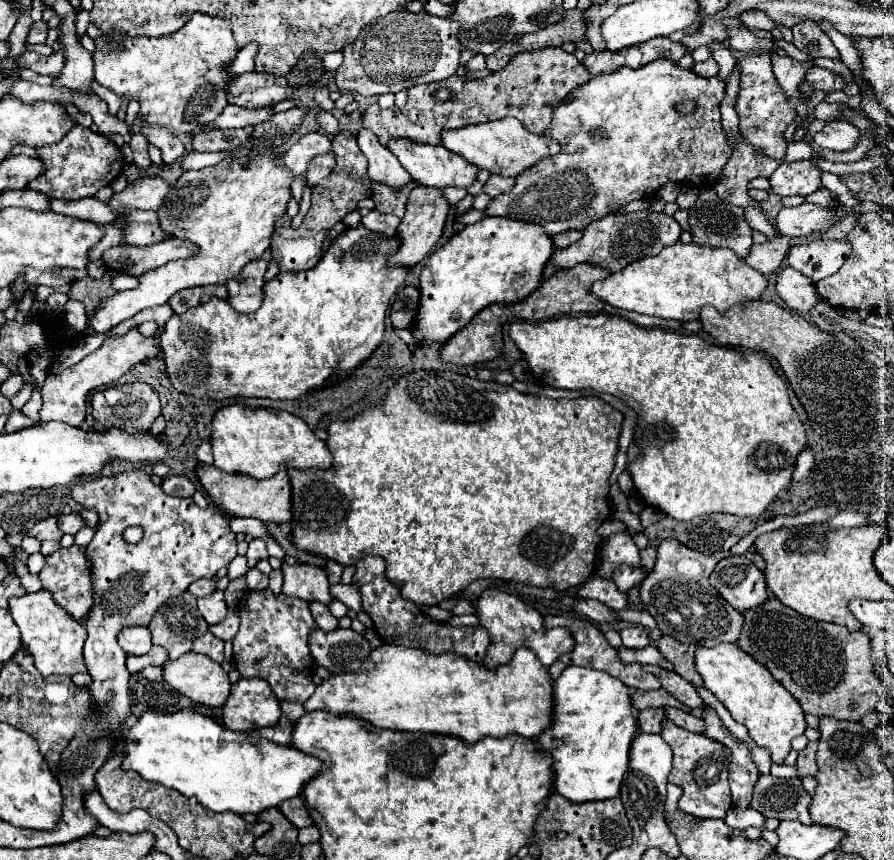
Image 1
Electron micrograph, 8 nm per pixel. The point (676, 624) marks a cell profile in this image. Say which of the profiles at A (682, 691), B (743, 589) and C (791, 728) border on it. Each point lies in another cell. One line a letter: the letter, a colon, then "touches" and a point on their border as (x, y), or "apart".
A: apart
B: touches (717, 590)
C: touches (717, 644)

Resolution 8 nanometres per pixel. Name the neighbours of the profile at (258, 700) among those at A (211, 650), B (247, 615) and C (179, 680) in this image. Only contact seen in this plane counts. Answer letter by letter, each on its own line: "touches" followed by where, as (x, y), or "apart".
A: apart
B: touches (266, 682)
C: touches (227, 696)

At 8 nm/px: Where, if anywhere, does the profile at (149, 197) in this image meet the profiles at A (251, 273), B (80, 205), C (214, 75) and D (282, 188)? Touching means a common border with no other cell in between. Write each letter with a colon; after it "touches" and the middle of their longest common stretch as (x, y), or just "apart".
A: apart
B: touches (113, 208)
C: apart
D: touches (165, 198)

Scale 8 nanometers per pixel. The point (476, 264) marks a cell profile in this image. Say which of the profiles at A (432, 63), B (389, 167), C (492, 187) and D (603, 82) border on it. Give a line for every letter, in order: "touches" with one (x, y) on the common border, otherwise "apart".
A: apart
B: apart
C: apart
D: touches (523, 221)

